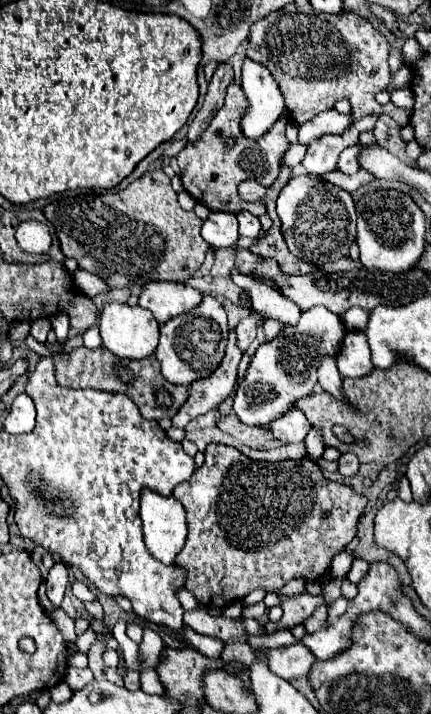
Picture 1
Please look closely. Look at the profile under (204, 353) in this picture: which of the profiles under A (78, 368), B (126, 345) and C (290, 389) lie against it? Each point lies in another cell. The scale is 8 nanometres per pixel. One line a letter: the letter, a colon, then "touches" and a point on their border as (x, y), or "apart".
A: touches (163, 374)
B: touches (158, 339)
C: apart

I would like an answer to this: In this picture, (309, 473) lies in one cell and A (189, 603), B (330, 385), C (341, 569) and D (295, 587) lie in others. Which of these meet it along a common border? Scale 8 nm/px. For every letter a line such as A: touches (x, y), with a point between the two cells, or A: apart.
A: touches (194, 595)
B: apart
C: touches (332, 559)
D: touches (290, 580)

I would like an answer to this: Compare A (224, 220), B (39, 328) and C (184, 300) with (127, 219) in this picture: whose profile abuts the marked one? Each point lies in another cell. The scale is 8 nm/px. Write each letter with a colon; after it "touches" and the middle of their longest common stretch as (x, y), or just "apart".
A: touches (203, 237)
B: apart
C: touches (165, 280)

